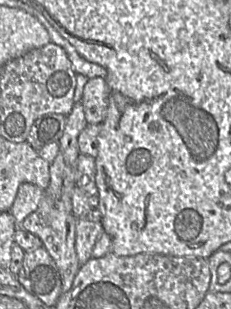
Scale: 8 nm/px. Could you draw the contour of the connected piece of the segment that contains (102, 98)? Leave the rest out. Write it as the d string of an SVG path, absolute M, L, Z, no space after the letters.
M95 77L85 85L82 104L89 124L101 124L108 111L109 87L106 77Z

